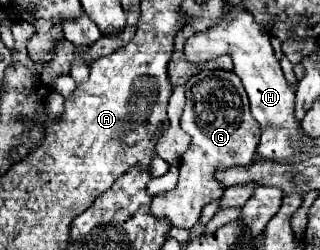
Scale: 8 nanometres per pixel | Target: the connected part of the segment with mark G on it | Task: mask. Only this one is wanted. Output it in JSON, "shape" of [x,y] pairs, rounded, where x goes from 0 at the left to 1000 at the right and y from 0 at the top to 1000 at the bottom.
{"shape":[[[625,284],[581,340],[569,516],[600,548],[600,580],[563,636],[556,740],[475,796],[475,860],[488,876],[525,876],[538,908],[600,916],[625,876],[631,828],[688,796],[700,772],[669,692],[725,660],[769,668],[794,644],[800,572],[813,572],[813,500],[788,476],[775,380],[738,292]]]}

